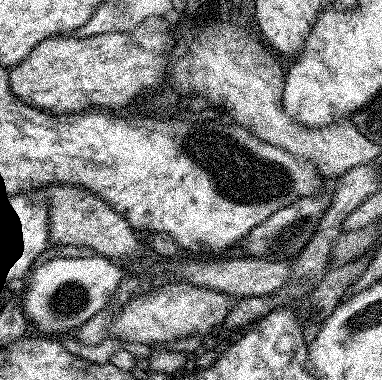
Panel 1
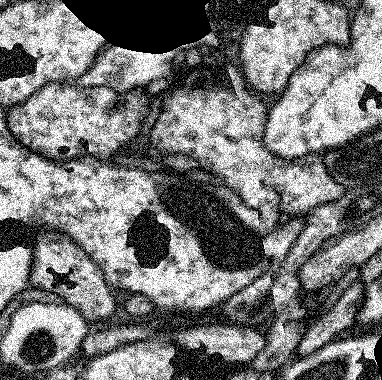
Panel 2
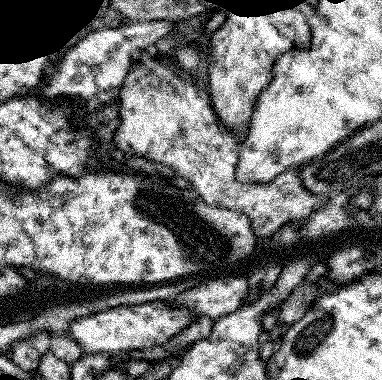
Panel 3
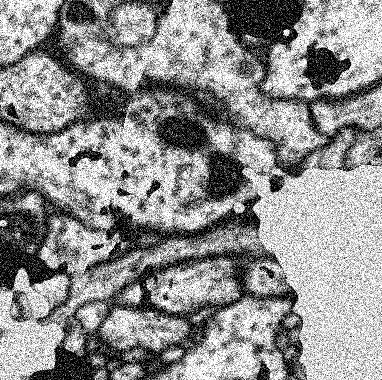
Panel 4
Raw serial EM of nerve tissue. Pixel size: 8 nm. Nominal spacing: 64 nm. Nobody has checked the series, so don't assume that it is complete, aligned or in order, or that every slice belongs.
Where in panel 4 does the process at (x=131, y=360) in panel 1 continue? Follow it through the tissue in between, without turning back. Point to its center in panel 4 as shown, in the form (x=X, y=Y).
(x=74, y=345)

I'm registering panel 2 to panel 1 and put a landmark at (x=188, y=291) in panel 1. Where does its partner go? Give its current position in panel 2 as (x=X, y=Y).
(x=151, y=348)

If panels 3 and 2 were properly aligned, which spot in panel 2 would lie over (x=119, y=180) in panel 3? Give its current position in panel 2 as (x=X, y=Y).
(x=146, y=170)

